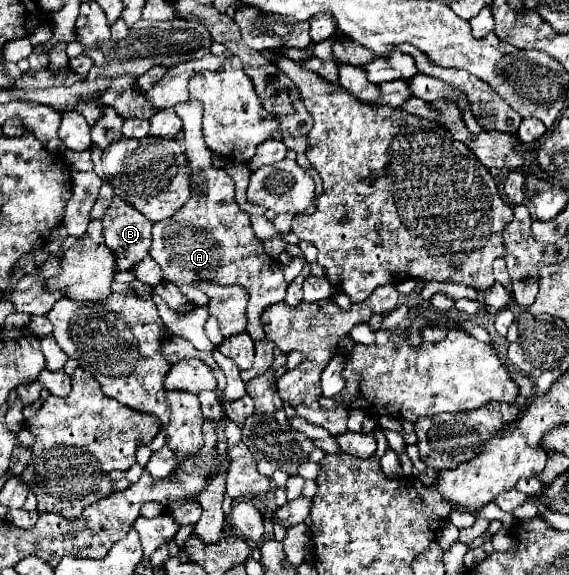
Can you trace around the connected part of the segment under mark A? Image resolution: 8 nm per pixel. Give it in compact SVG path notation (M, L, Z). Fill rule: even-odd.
M203 168L195 184L205 184L203 194L193 194L187 204L175 212L175 216L153 224L153 244L149 254L161 266L163 280L178 286L181 295L196 307L205 306L208 302L207 296L198 288L201 281L221 286L243 286L249 294L245 312L247 334L259 342L265 338L261 312L271 302L281 302L286 295L287 282L283 270L279 268L279 262L265 254L263 242L253 234L249 214L237 206L233 180L225 170Z

